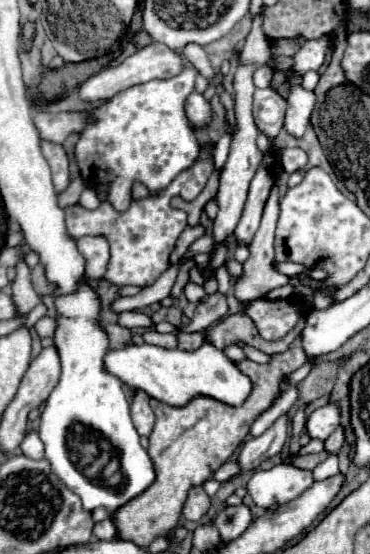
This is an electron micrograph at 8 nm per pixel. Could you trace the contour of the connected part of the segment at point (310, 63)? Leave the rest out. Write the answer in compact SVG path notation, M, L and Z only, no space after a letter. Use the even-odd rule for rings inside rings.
M321 36L319 40L309 40L305 46L295 54L293 70L287 72L287 80L303 76L307 70L319 70L319 66L325 60L325 50L329 48L327 36Z

